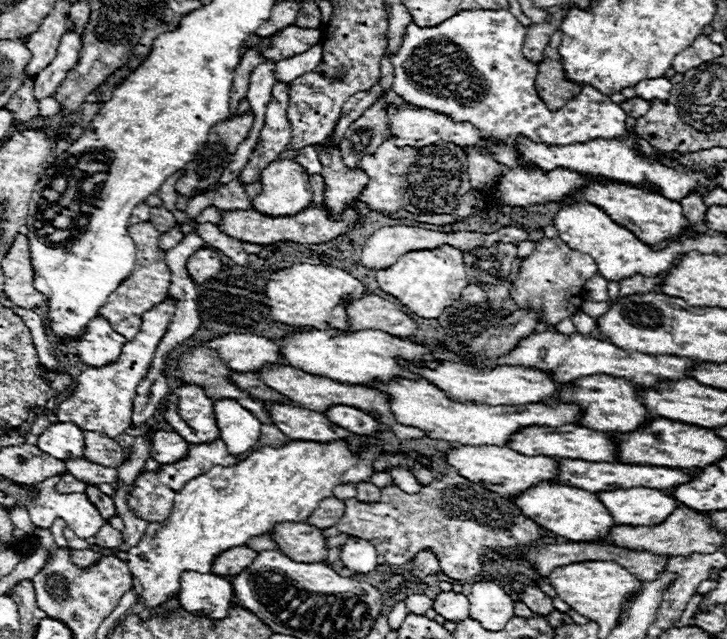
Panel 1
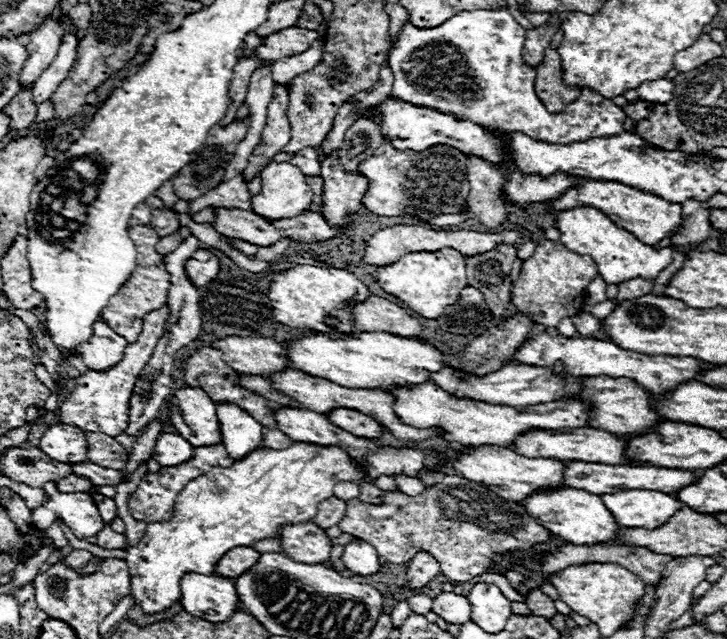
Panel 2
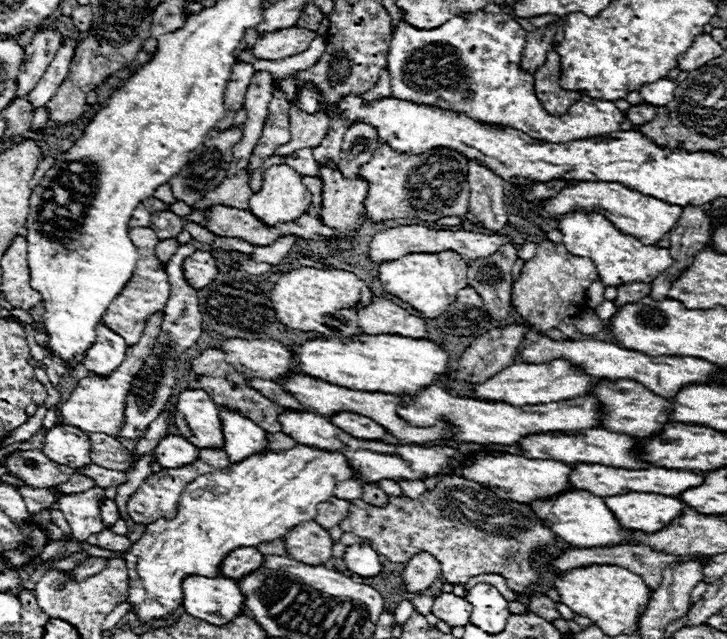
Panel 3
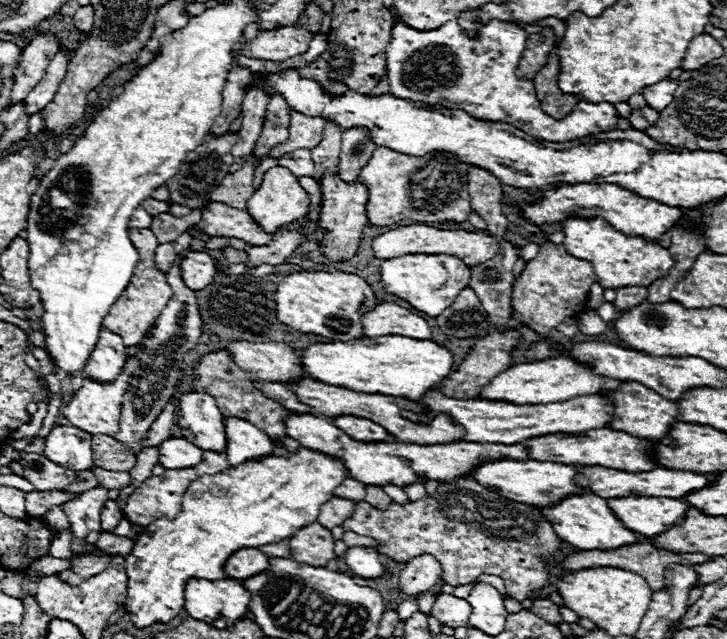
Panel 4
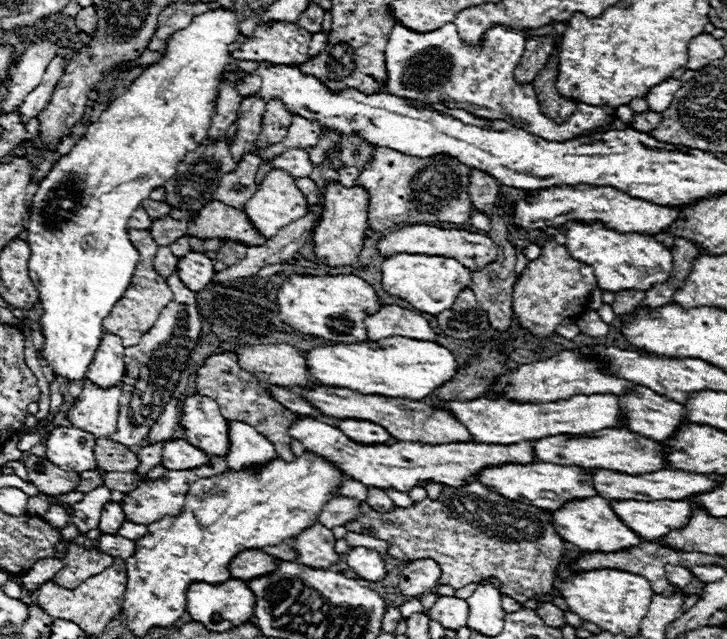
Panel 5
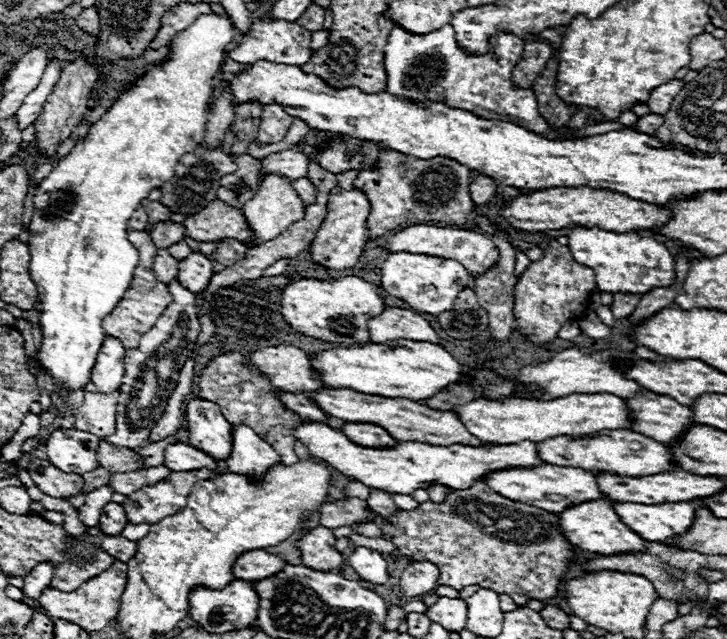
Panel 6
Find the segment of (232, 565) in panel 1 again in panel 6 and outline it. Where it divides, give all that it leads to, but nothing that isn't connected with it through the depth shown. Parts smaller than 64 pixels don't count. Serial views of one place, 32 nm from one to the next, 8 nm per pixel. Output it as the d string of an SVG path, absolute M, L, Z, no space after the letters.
M250 550L246 554L240 554L240 558L236 558L234 566L232 566L232 574L240 580L260 580L260 578L268 578L268 574L274 574L276 570L280 570L280 566L284 566L284 558L270 554L266 550Z

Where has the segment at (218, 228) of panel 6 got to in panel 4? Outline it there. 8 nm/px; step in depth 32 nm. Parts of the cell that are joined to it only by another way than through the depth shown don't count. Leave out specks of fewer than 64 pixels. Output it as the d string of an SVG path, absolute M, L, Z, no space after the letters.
M220 202L208 204L202 210L202 220L196 224L210 236L240 238L252 246L264 246L272 242L276 234L266 234L260 224L246 212Z

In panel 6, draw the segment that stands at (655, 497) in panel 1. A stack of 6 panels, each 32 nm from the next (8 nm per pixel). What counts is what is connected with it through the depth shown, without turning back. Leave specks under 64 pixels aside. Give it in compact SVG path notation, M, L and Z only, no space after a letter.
M612 502L612 508L630 530L636 530L636 534L648 542L662 542L668 540L668 536L682 534L694 520L692 502Z

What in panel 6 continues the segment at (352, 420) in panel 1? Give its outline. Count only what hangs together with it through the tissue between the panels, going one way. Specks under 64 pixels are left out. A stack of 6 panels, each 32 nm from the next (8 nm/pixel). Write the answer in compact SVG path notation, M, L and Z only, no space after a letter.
M344 422L342 432L348 434L354 442L362 446L394 446L396 440L380 426L372 426L370 422Z

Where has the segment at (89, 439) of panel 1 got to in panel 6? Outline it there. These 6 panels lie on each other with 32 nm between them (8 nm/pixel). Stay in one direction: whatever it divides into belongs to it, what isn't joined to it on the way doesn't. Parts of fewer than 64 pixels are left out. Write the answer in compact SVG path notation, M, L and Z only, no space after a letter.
M100 438L98 450L96 450L98 462L102 468L108 468L110 472L132 472L142 468L142 458L134 450L128 450L124 446L114 446Z

